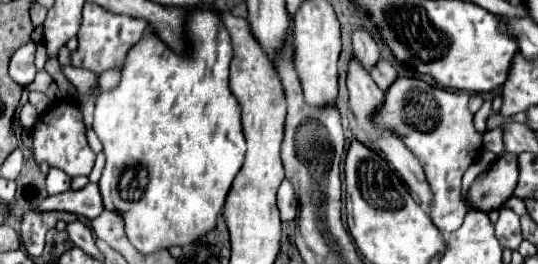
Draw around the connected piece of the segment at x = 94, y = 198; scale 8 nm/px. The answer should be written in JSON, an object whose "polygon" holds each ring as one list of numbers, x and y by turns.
{"polygon":[[90,182,82,190,66,190,62,194,48,196,38,208,40,210,66,210,66,212,72,212,90,220,94,220,98,214,104,212,100,188,94,182]]}

